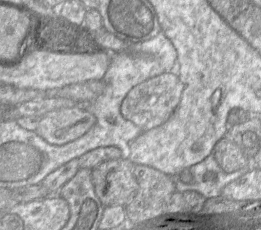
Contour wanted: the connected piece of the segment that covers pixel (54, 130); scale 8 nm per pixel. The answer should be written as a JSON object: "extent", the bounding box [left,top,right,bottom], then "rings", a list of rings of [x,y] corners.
{"extent":[35,108,96,145],"rings":[[[61,108],[40,117],[35,132],[46,142],[63,145],[84,135],[96,122],[87,108]]]}

